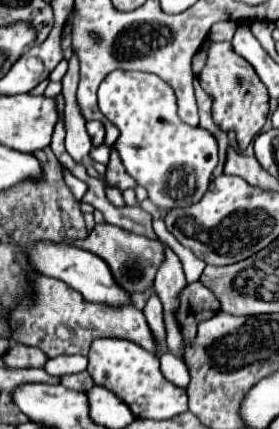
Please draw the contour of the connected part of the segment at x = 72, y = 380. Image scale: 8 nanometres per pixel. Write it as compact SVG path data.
M81 371L75 375L61 375L61 385L67 389L73 389L73 391L89 391L95 383L87 375L87 371Z

